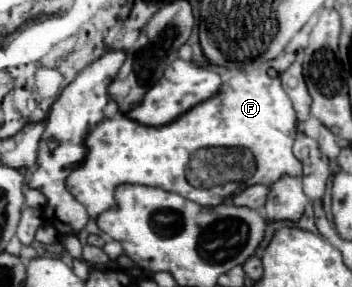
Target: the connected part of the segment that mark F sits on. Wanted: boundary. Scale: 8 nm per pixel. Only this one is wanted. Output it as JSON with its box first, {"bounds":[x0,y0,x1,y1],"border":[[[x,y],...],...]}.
{"bounds":[66,54,302,220],"border":[[[280,54],[274,60],[230,72],[224,76],[224,84],[216,96],[200,102],[168,126],[142,126],[122,112],[102,120],[86,136],[88,152],[82,164],[70,172],[66,180],[68,192],[96,220],[102,212],[116,206],[114,190],[120,184],[162,188],[200,206],[218,206],[242,188],[254,184],[270,186],[284,174],[300,176],[302,164],[292,154],[298,122],[296,112],[280,80],[266,74],[268,68],[284,72],[292,62],[294,54]]]}

